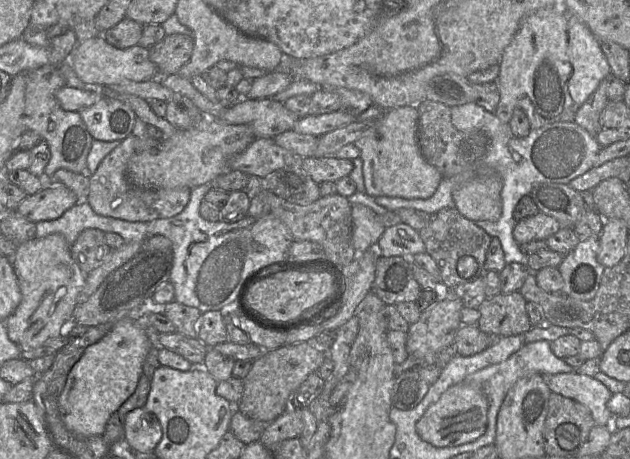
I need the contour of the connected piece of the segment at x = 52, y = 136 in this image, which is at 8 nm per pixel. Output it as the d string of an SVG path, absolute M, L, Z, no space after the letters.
M48 64L27 73L23 123L26 130L38 133L49 146L51 158L45 167L45 184L58 169L85 174L87 157L93 142L93 137L88 132L79 112L65 111L58 103L56 92L64 86L66 82L60 66Z

